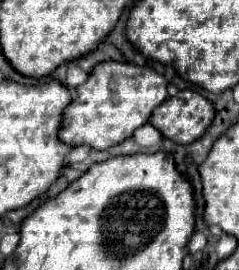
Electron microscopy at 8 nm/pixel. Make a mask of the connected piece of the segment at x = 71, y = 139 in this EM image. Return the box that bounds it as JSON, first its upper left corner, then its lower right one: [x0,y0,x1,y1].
[60,62,168,150]

